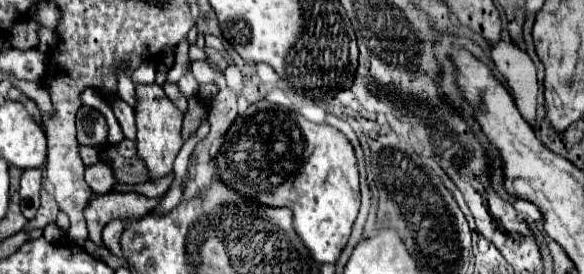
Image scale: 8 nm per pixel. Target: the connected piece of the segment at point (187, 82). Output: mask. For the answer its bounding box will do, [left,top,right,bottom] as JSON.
[178,68,199,100]

